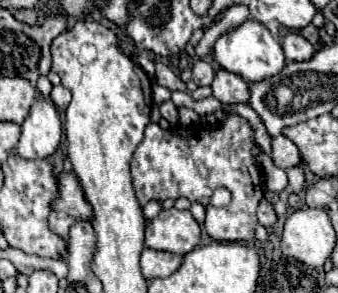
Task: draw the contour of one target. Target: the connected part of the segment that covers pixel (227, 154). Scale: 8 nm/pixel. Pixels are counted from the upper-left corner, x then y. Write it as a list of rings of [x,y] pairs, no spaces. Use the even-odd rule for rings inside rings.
[[[239,114],[227,116],[219,126],[213,126],[211,130],[205,126],[199,128],[185,128],[185,126],[175,126],[163,130],[159,124],[149,124],[145,128],[145,138],[137,146],[133,160],[131,160],[131,176],[135,176],[135,192],[137,200],[141,206],[145,206],[149,200],[167,200],[167,198],[179,198],[185,196],[191,202],[201,202],[205,206],[207,218],[205,218],[205,232],[219,242],[249,242],[255,238],[255,228],[257,228],[257,206],[259,200],[263,198],[263,178],[261,178],[261,168],[255,162],[253,154],[253,128],[245,118]],[[215,188],[227,188],[231,192],[231,202],[223,208],[215,208],[209,204],[211,194]]]

